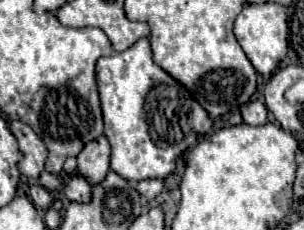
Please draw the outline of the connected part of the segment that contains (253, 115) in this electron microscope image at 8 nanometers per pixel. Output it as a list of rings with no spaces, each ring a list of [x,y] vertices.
[[[249,101],[241,107],[243,121],[247,125],[263,125],[267,121],[267,109],[261,101]]]

